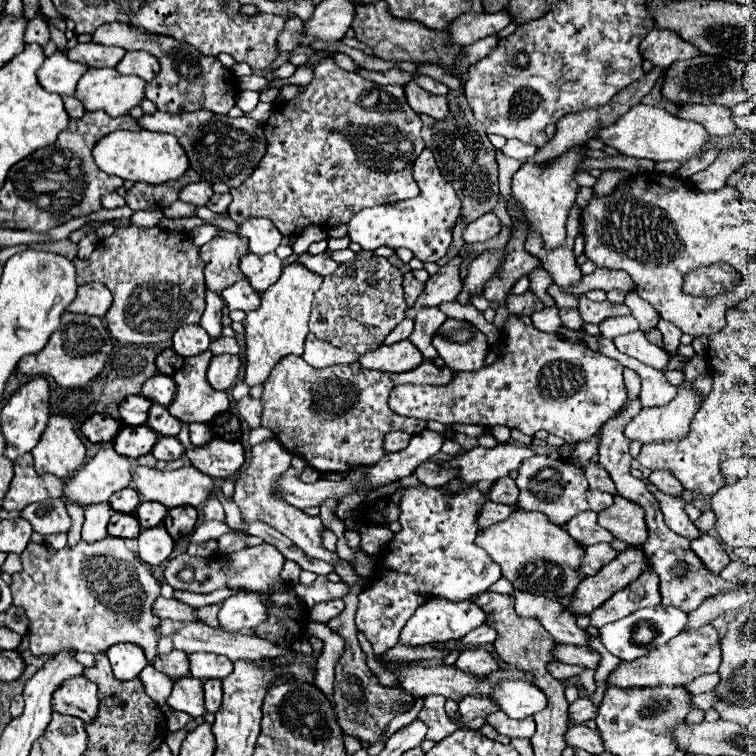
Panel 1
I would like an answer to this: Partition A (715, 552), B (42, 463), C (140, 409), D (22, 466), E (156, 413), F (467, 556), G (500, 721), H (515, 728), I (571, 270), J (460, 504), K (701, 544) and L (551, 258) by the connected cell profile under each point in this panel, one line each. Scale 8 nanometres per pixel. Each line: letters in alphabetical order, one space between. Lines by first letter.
A K
B
C
D
E
F J
G H
I L

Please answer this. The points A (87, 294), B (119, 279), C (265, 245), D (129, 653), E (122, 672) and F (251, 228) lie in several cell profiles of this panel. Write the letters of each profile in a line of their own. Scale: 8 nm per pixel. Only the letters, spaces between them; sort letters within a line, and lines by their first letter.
A
B
C F
D E

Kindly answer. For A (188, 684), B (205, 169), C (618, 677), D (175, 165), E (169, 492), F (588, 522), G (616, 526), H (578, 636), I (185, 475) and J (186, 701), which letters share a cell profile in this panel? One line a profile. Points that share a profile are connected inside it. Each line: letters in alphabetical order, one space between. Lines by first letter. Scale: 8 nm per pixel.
A J
B
C
D
E I
F
G
H

